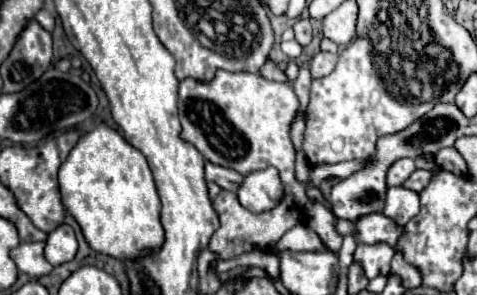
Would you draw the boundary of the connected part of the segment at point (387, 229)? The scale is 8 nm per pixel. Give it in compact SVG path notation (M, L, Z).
M383 213L361 217L355 223L355 227L357 227L355 239L359 243L369 243L369 245L373 245L373 243L387 243L393 249L397 249L399 233L403 233L403 227L395 225L395 221L391 221Z

